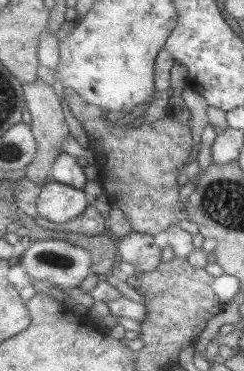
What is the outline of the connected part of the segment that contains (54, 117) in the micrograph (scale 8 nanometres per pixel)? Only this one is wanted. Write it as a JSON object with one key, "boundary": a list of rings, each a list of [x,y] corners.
{"boundary":[[[38,78],[34,82],[23,84],[22,88],[24,89],[28,112],[31,112],[31,128],[37,142],[34,160],[25,167],[25,176],[32,182],[43,186],[50,179],[56,157],[60,153],[65,152],[63,145],[66,143],[66,138],[70,135],[70,129],[64,119],[64,112],[60,103],[61,98],[56,95],[52,85]]]}

